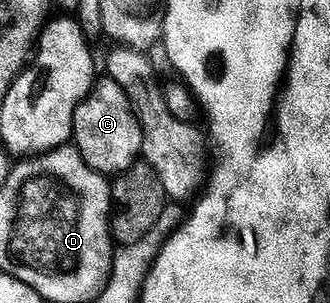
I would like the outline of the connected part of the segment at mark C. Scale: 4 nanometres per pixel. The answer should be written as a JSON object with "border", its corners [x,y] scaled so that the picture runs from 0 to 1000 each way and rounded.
{"border":[[[327,251],[297,254],[285,267],[282,287],[270,294],[264,320],[227,356],[215,469],[218,479],[233,485],[239,515],[252,515],[252,528],[279,561],[297,561],[321,581],[370,574],[427,521],[427,413],[415,393],[415,376],[373,304],[373,290],[342,257]]]}

